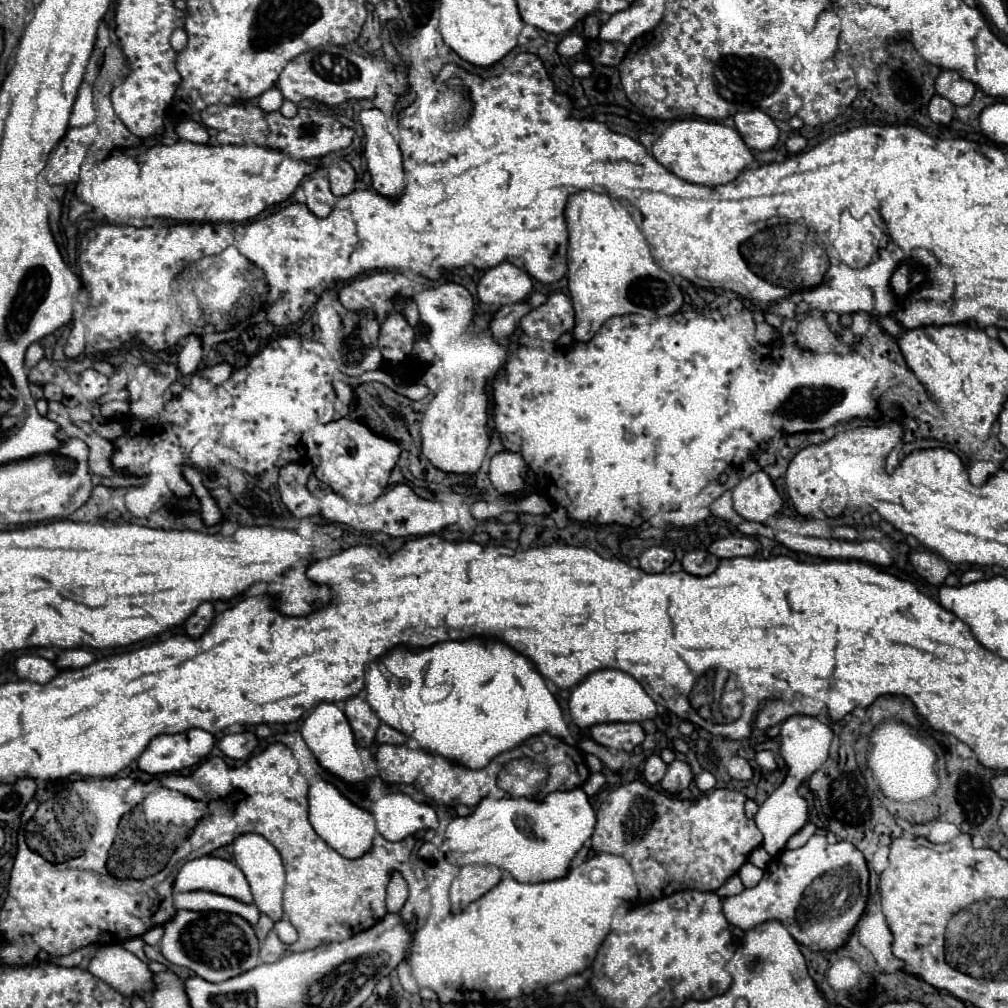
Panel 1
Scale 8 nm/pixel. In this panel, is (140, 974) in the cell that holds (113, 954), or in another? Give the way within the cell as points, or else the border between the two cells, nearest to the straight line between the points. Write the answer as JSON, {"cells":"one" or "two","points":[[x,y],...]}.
{"cells":"one","points":[[125,960]]}

